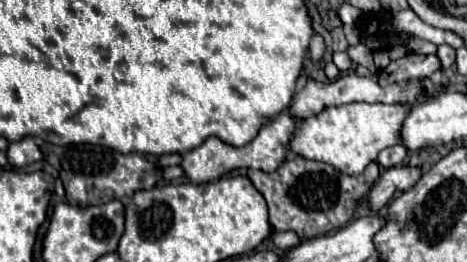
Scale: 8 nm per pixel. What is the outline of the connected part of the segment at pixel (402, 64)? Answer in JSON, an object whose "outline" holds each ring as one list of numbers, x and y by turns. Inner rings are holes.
{"outline":[[408,53,406,57,402,57,398,61,392,61,388,69,382,69,378,73,378,83,380,85,404,83,404,81,410,81,410,79,430,77,436,71,440,71,440,61,438,61,436,55]]}

